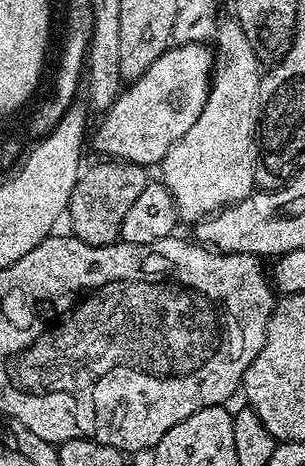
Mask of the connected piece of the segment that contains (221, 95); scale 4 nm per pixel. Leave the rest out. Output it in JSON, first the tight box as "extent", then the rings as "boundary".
{"extent":[160,19,263,223],"boundary":[[[237,19],[219,23],[218,45],[222,48],[222,57],[220,53],[220,64],[210,82],[204,111],[200,111],[200,119],[184,131],[182,138],[160,162],[161,184],[172,195],[183,222],[197,223],[255,192],[256,134],[260,116],[258,100],[263,74],[260,69],[258,73],[258,53],[249,36],[251,34]]]}

